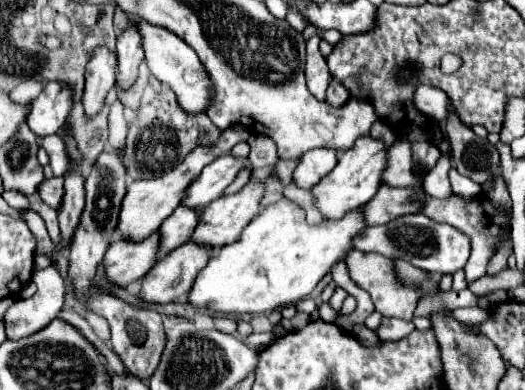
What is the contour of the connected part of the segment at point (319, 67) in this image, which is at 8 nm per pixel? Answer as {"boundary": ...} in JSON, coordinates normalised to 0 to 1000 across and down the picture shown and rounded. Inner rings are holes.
{"boundary":[[[606,90],[592,92],[589,108],[585,108],[585,169],[581,169],[581,195],[585,195],[585,221],[589,221],[589,236],[619,262],[619,231],[627,221],[627,205],[630,205],[630,190],[627,190],[627,174],[623,174],[623,159],[619,149],[611,144],[608,131],[608,110],[611,97]]]}

